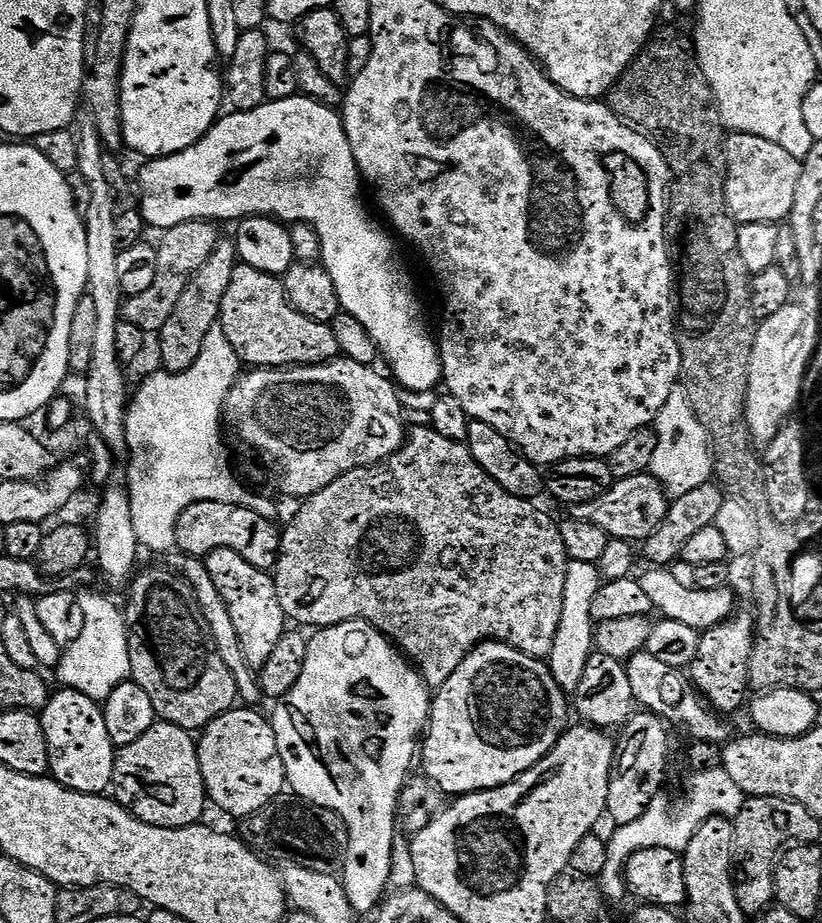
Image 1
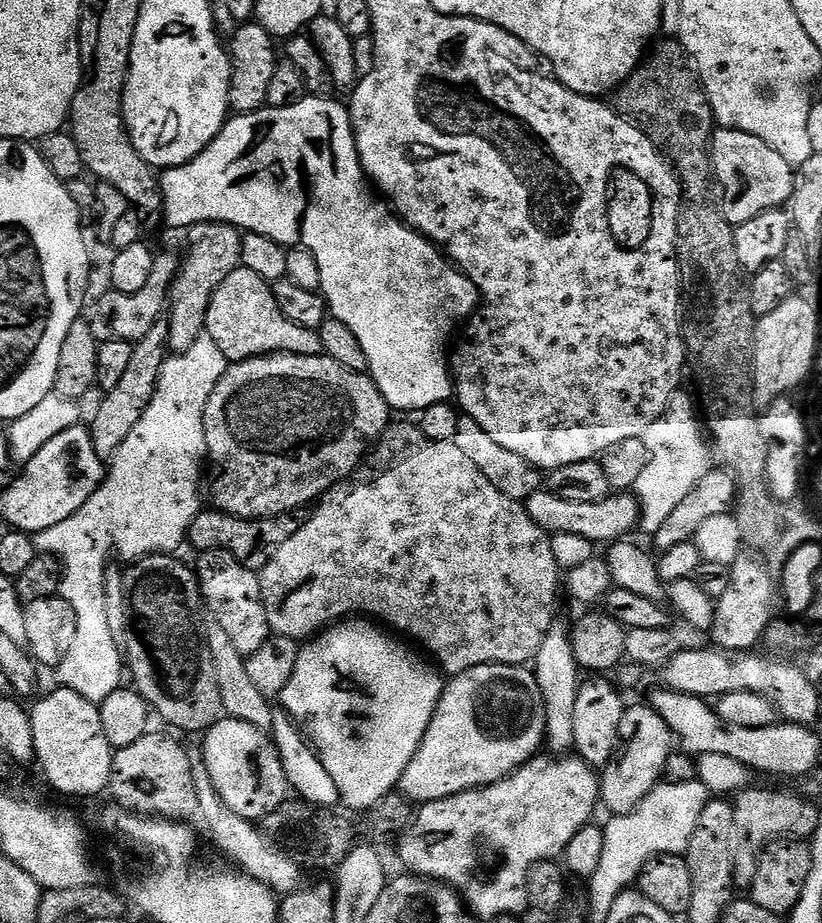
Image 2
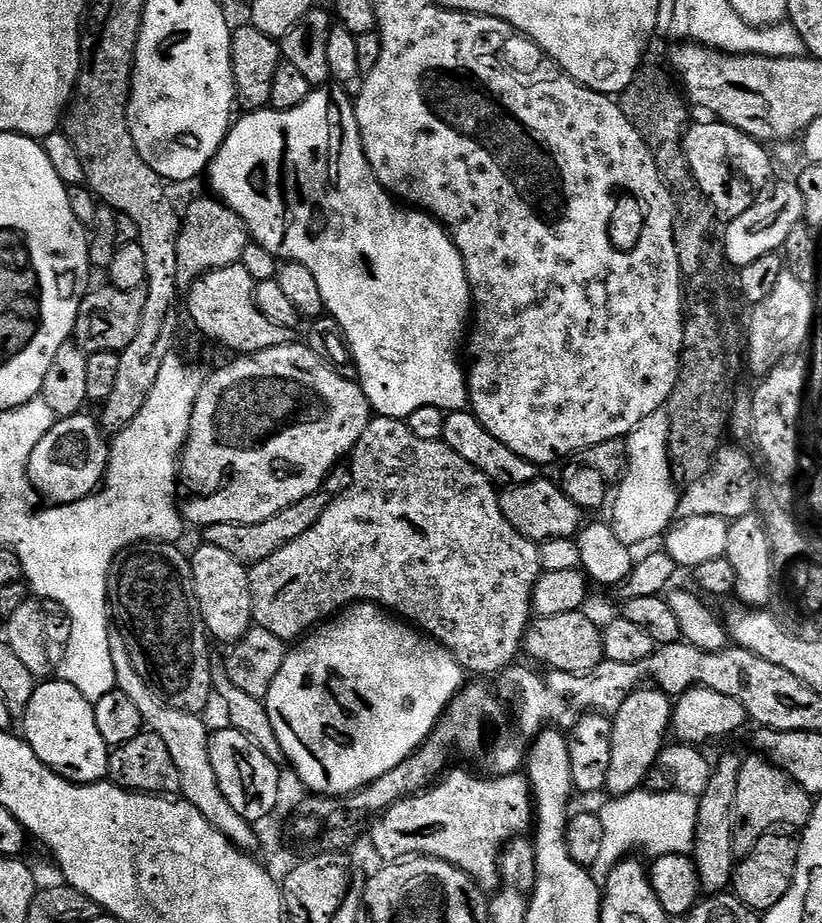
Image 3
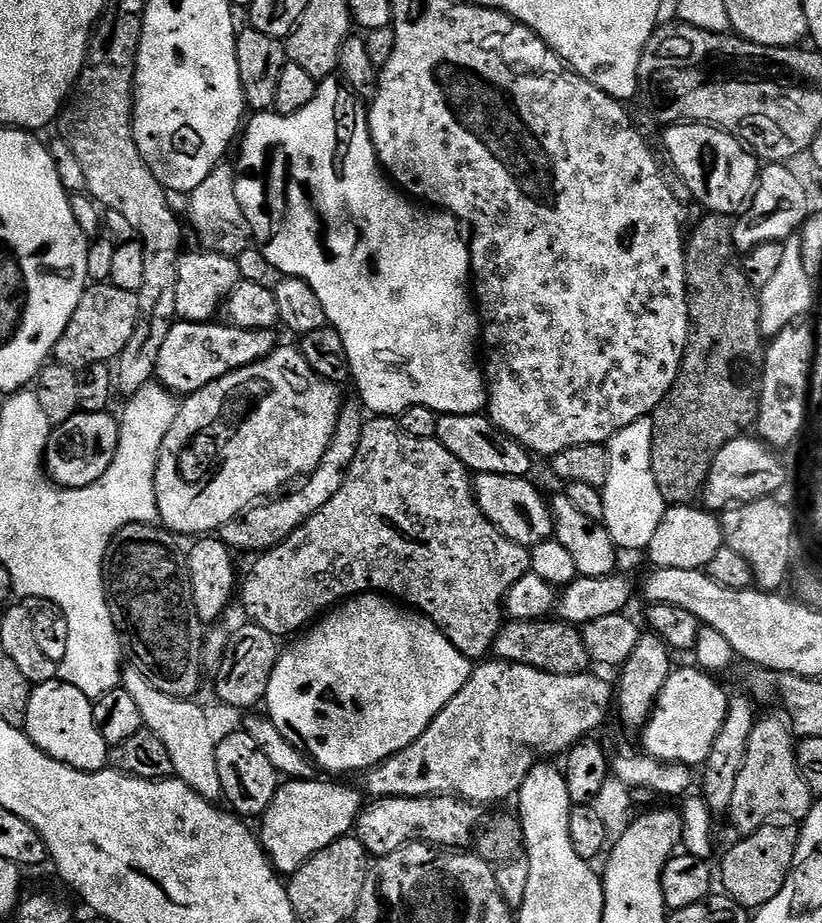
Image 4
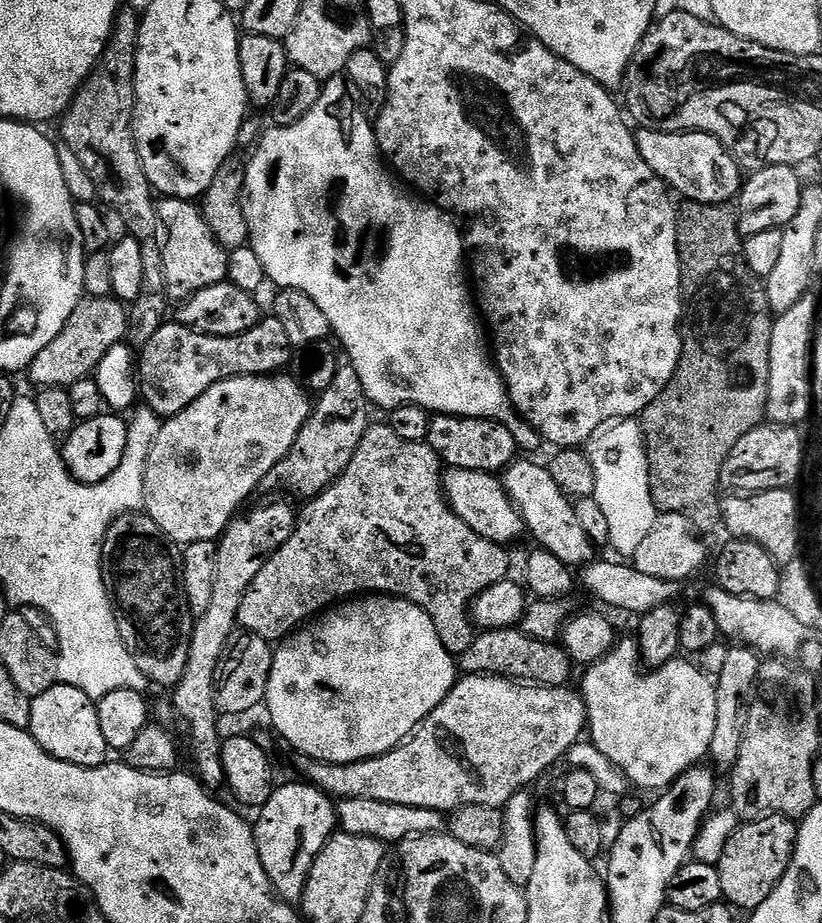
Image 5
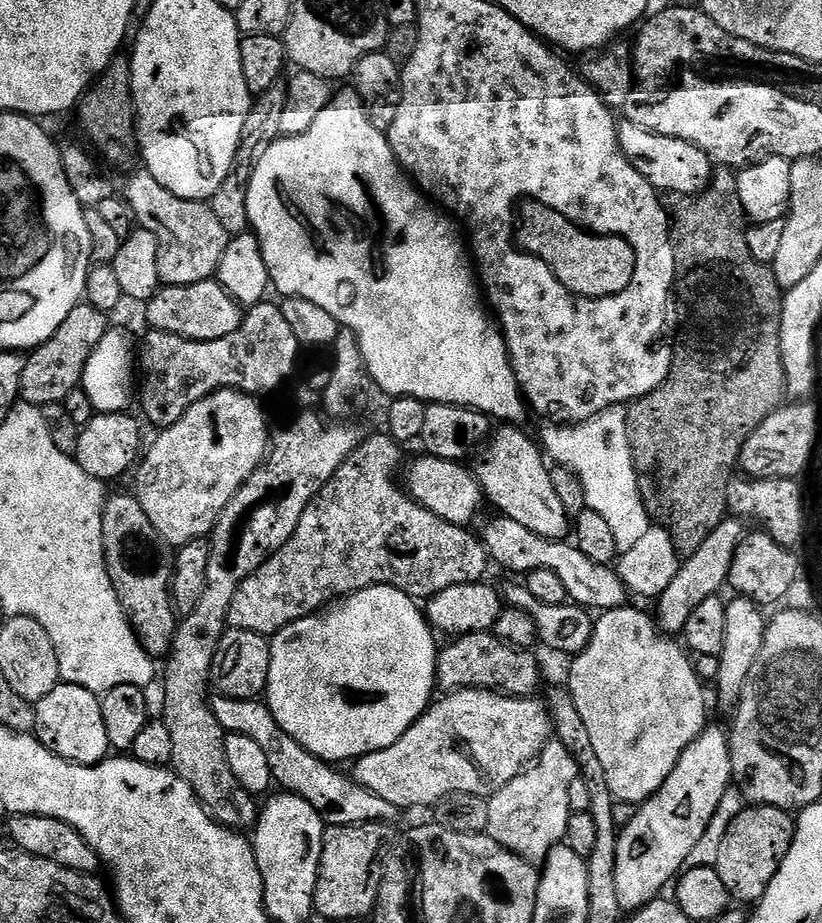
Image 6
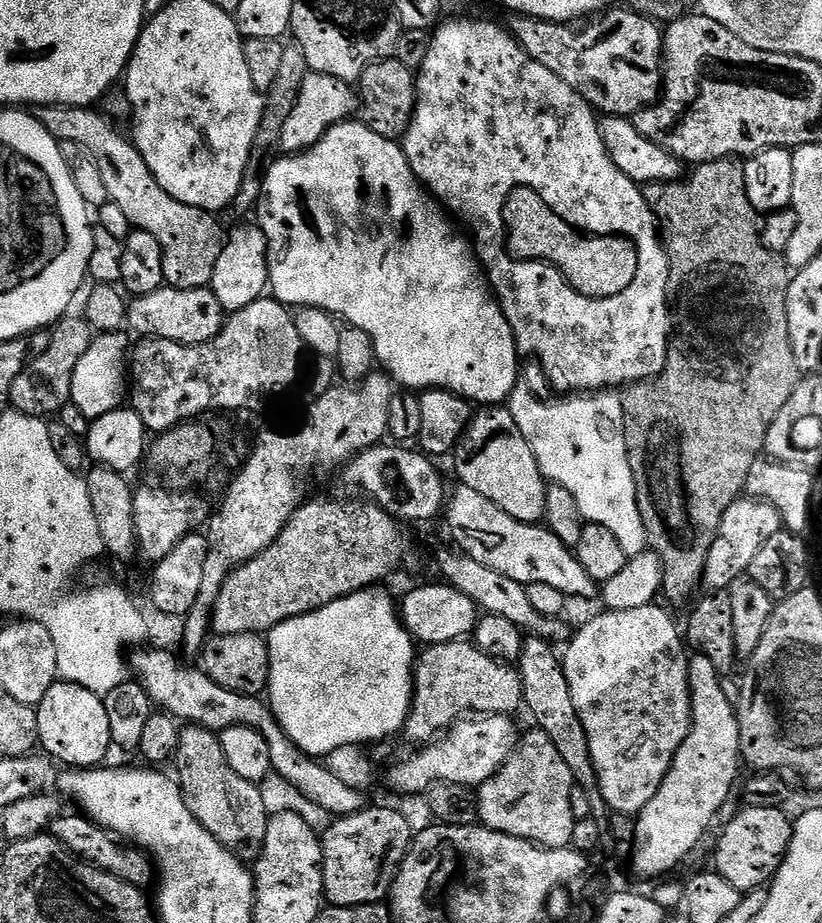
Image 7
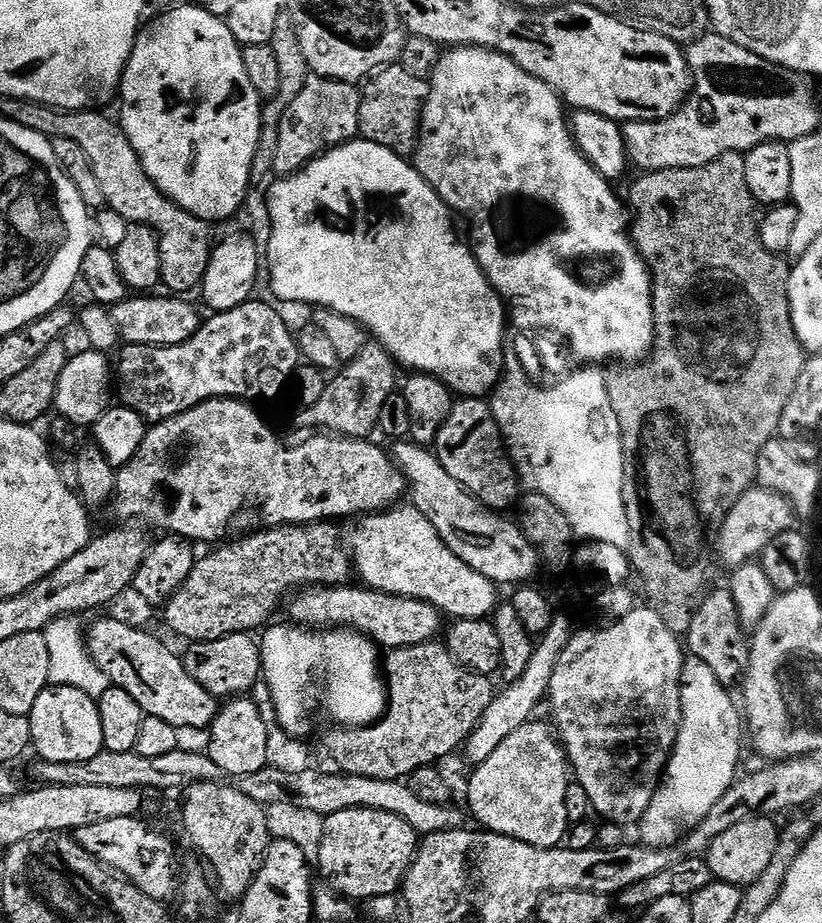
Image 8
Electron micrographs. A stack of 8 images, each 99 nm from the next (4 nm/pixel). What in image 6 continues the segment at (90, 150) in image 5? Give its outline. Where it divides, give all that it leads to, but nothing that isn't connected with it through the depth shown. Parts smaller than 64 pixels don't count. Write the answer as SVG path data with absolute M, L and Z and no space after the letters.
M117 54L110 62L110 66L106 66L104 73L80 99L79 112L80 128L85 136L83 139L91 145L95 155L109 169L110 167L131 169L133 167L131 164L135 160L137 163L140 156L140 141L136 139L136 103L132 93L132 62L127 55Z

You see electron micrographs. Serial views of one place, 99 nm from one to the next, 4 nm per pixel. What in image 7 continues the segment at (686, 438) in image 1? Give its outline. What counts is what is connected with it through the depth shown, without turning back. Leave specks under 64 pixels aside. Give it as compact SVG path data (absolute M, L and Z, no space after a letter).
M520 386L512 393L506 407L512 411L514 422L518 422L522 438L530 442L530 450L545 481L566 486L566 490L574 494L574 502L578 502L578 510L584 515L585 521L606 526L606 530L612 531L628 557L641 556L649 551L646 526L642 526L642 514L638 510L634 474L628 461L621 397L615 391L605 390L595 394L572 394L567 398L560 398L557 404L547 404L534 393L527 392L524 386Z

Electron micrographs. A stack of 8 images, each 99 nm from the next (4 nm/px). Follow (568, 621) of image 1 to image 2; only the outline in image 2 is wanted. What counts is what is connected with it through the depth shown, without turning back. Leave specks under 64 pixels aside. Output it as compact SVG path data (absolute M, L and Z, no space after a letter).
M562 620L552 624L534 661L534 671L546 706L545 747L553 755L565 755L576 745L574 738L574 704L579 692L580 667L574 658L569 625Z

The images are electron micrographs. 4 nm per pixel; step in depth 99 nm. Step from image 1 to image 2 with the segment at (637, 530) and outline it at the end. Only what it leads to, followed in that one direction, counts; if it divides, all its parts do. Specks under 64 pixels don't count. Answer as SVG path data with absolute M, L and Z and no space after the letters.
M541 490L535 492L526 502L530 518L542 526L542 530L549 534L578 534L578 538L586 538L593 542L608 540L615 542L631 537L637 531L640 523L640 503L632 494L613 494L602 502L570 502L562 498L557 492Z

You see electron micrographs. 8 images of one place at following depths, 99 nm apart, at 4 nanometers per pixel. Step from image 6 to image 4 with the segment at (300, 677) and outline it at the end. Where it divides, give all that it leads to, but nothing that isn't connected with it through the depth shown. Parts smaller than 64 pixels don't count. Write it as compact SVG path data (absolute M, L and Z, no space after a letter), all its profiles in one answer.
M365 592L363 596L353 596L339 606L333 607L323 619L313 623L310 630L305 631L296 639L291 641L293 644L289 648L287 645L281 651L278 662L274 666L274 674L270 674L270 686L266 690L264 699L266 709L268 708L266 716L267 719L274 722L274 726L278 726L278 730L282 730L282 738L286 738L286 742L290 742L305 753L317 769L324 771L325 768L328 772L357 772L360 774L384 760L389 760L391 756L398 754L406 746L410 746L426 731L433 718L448 705L450 698L454 698L454 694L458 694L458 690L462 690L462 686L466 686L474 667L473 661L467 660L449 642L446 634L442 634L442 630L438 630L438 626L434 626L432 620L426 619L422 613L383 594L374 592Z

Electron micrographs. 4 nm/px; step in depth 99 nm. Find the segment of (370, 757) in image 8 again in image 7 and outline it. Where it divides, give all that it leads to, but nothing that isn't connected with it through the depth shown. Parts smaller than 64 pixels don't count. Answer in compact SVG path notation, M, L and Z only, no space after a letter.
M467 639L430 644L419 653L416 662L412 709L402 736L416 744L412 746L423 746L447 732L465 714L506 716L521 711L523 703L522 678L513 665L482 654Z

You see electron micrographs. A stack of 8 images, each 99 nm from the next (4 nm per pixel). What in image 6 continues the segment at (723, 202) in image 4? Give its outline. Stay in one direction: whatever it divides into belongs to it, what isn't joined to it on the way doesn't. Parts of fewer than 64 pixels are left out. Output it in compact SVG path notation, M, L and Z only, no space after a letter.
M625 119L619 125L620 145L622 154L650 182L656 187L657 192L667 194L676 192L677 197L696 196L699 192L704 192L708 184L712 181L714 171L713 157L707 156L698 146L686 142L682 138L670 138L662 134L654 134L642 126L638 126L633 120Z

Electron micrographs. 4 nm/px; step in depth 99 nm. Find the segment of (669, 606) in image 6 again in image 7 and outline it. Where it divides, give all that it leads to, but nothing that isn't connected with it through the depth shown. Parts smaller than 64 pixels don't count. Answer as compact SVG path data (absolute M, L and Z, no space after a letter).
M741 498L735 500L722 514L722 526L718 526L718 534L714 538L714 546L710 546L708 561L704 567L704 578L702 581L705 589L714 592L723 592L747 573L748 567L762 546L774 538L774 534L782 531L780 515L774 506L770 506L765 500L753 500Z

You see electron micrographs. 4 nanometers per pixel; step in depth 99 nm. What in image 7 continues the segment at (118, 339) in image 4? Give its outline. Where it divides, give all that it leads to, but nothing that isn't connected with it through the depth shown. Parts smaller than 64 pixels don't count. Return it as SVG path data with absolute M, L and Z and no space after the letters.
M79 315L71 316L61 319L51 329L52 341L46 354L30 362L30 366L26 366L26 370L22 370L22 374L14 378L14 386L10 390L10 404L13 409L17 408L20 416L52 418L59 414L62 406L66 406L71 401L74 370L78 370L78 362L82 362L82 354L86 354L94 339L94 329L88 325L87 320Z

